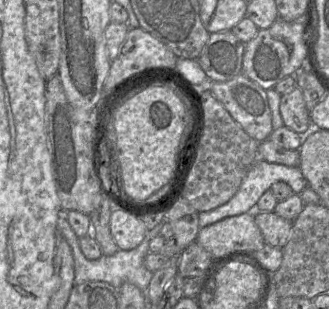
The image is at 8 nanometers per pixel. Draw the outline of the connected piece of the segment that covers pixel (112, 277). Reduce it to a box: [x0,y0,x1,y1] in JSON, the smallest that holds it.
[57,212,166,291]

